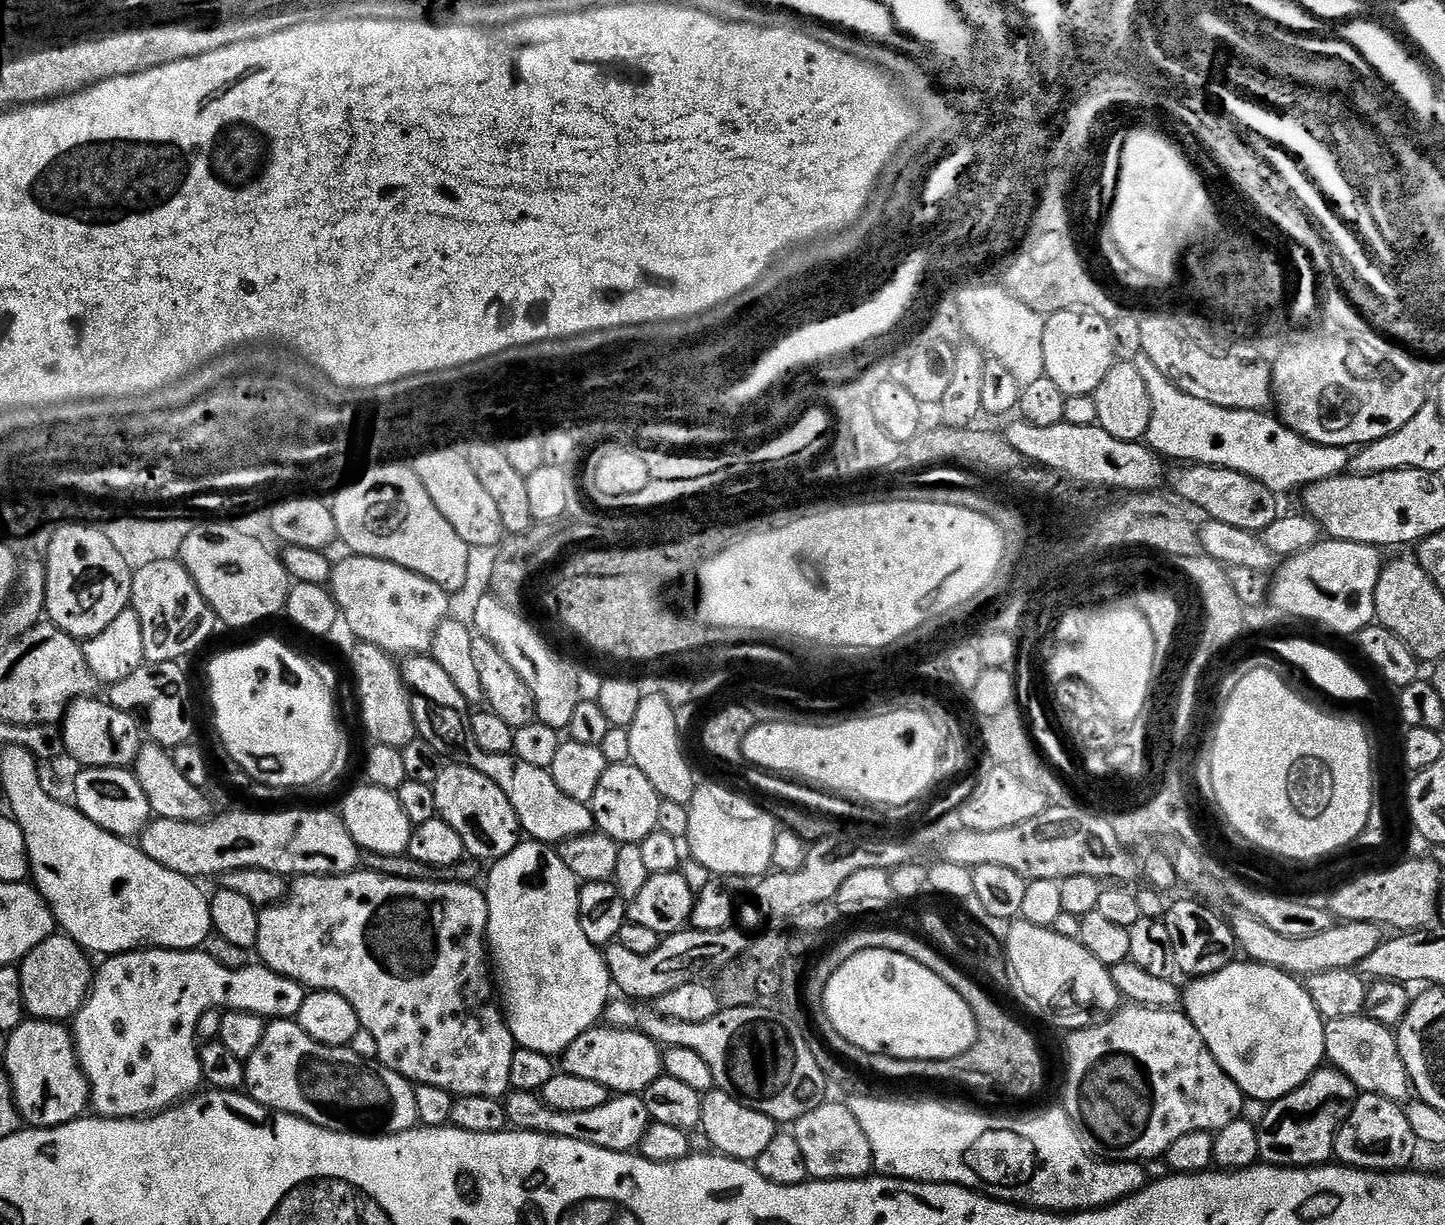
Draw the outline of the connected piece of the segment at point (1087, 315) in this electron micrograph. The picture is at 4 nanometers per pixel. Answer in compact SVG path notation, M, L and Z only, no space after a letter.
M1067 308L1053 312L1044 322L1042 334L1042 358L1044 374L1056 383L1064 396L1086 394L1091 396L1098 390L1102 378L1117 363L1112 337L1112 324L1098 314L1087 310Z

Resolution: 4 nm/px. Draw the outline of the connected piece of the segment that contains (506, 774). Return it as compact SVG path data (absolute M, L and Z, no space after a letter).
M469 747L466 762L476 768L486 778L490 778L510 798L510 806L514 806L516 817L520 819L520 827L525 837L536 840L540 844L560 845L563 840L581 836L596 828L596 820L592 817L591 807L582 802L574 802L574 798L562 794L558 790L551 771L538 766L526 766L526 762L517 760L515 755L499 756L483 752L480 748Z

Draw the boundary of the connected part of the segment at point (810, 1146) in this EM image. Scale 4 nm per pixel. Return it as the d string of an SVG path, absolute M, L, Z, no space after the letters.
M821 1102L814 1110L802 1114L790 1128L792 1136L798 1138L798 1147L802 1149L802 1159L806 1161L806 1170L814 1180L863 1180L865 1176L873 1175L872 1151L862 1125L850 1114L847 1103L828 1104Z

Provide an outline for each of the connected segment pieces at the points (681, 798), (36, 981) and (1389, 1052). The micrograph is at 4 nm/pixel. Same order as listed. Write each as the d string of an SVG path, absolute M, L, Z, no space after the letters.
M644 694L638 712L631 725L627 727L630 740L630 762L650 778L650 786L660 795L661 800L682 802L688 805L694 798L698 779L692 773L692 764L684 753L680 741L680 724L676 721L677 709L673 708L664 696Z
M53 934L42 942L42 946L34 946L34 950L30 950L28 957L18 965L25 1013L38 1020L71 1021L92 990L94 964L88 960L91 960L89 953L63 934Z
M1367 1014L1327 1021L1324 1025L1324 1054L1327 1063L1350 1078L1361 1093L1373 1092L1397 1102L1409 1099L1410 1081L1406 1062L1402 1062L1396 1033L1389 1025L1374 1022Z

